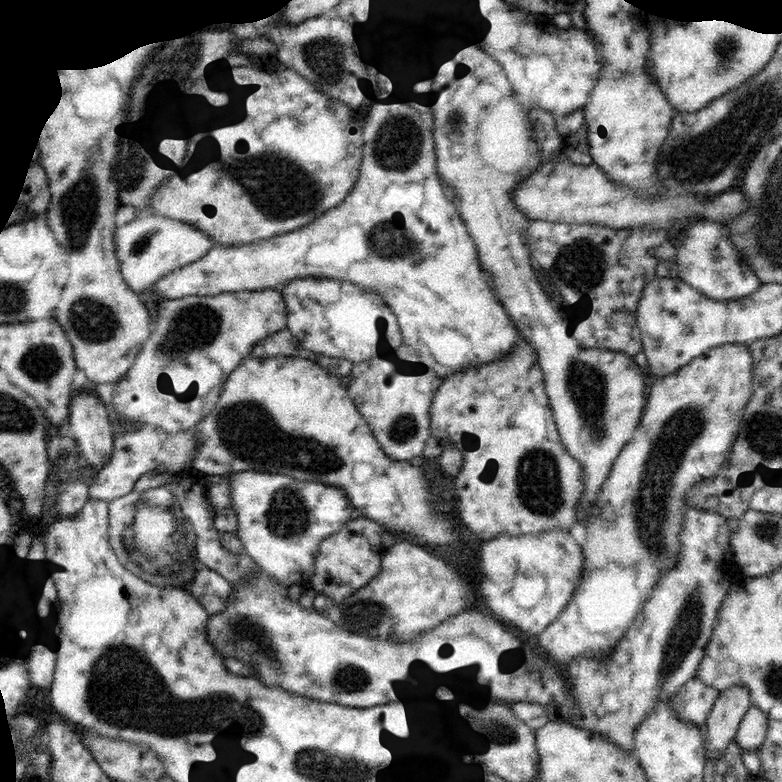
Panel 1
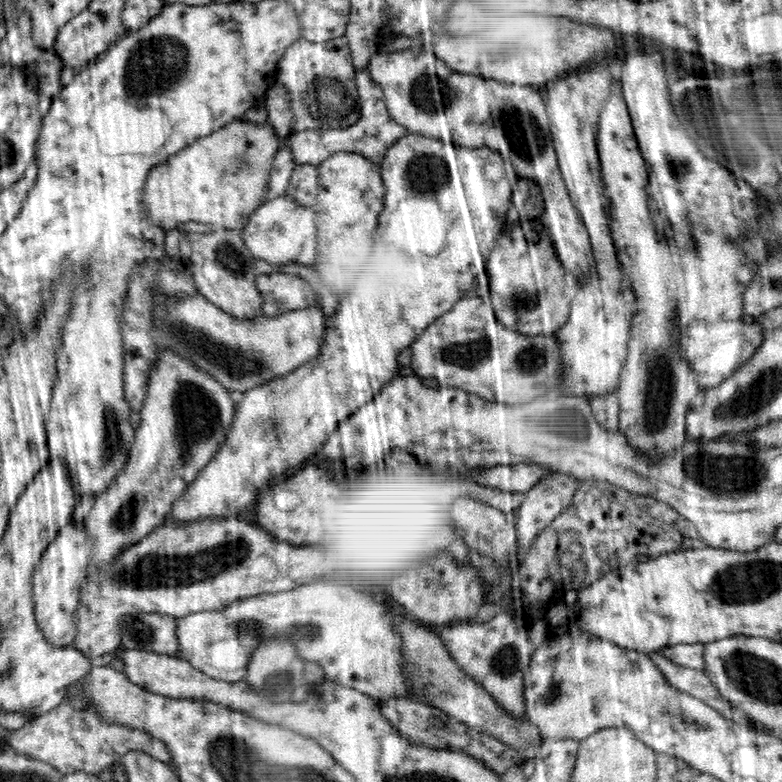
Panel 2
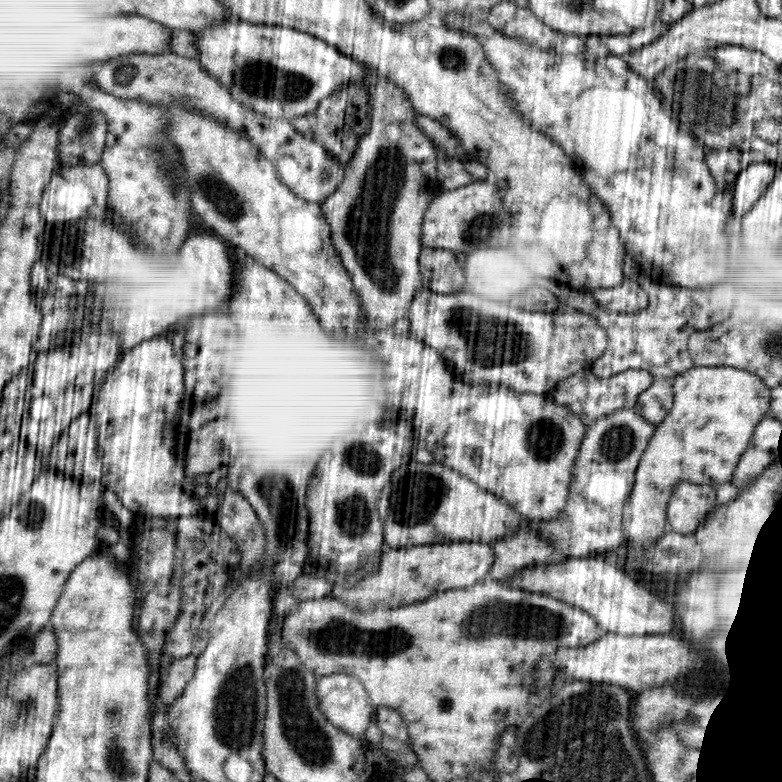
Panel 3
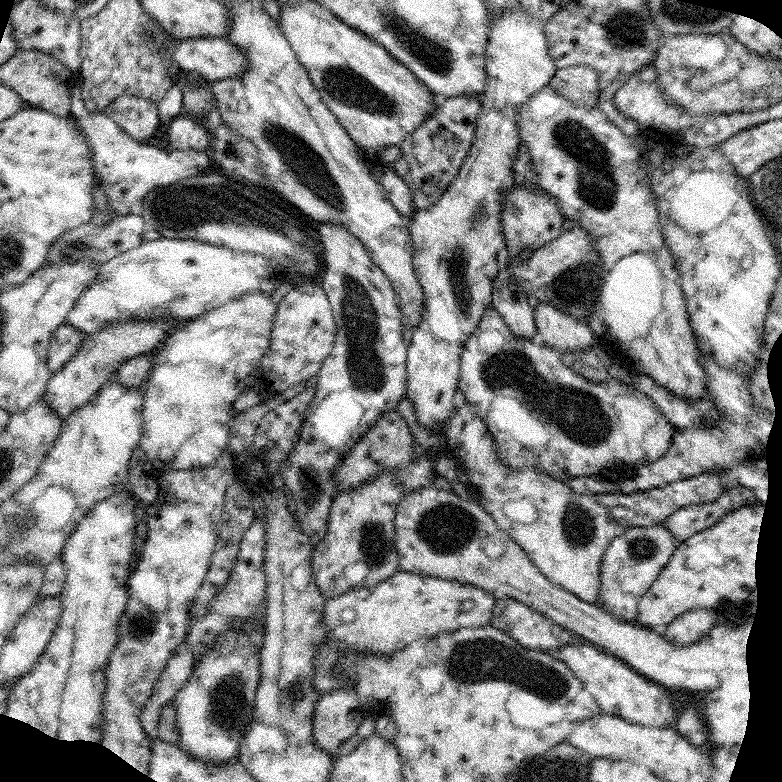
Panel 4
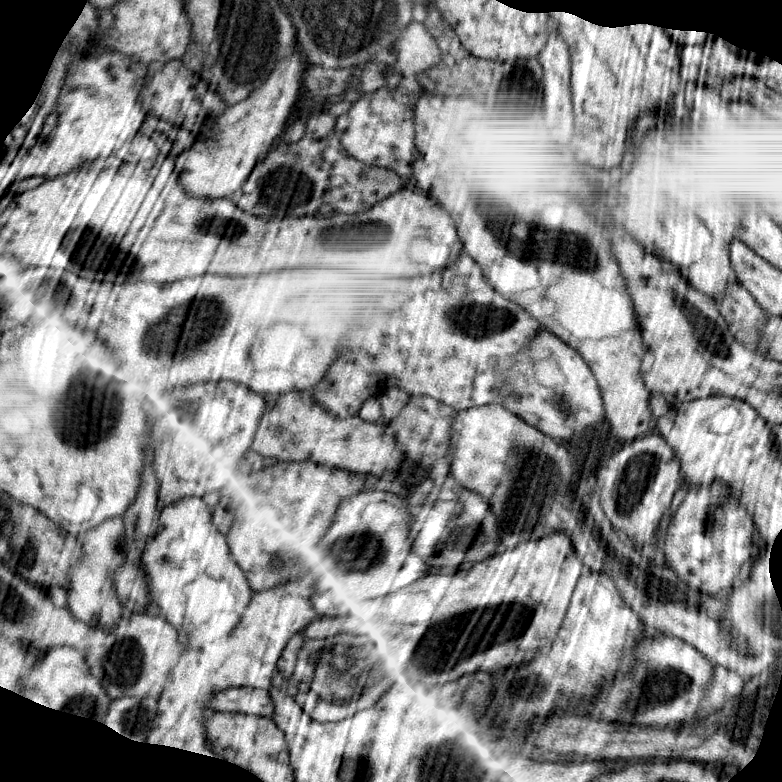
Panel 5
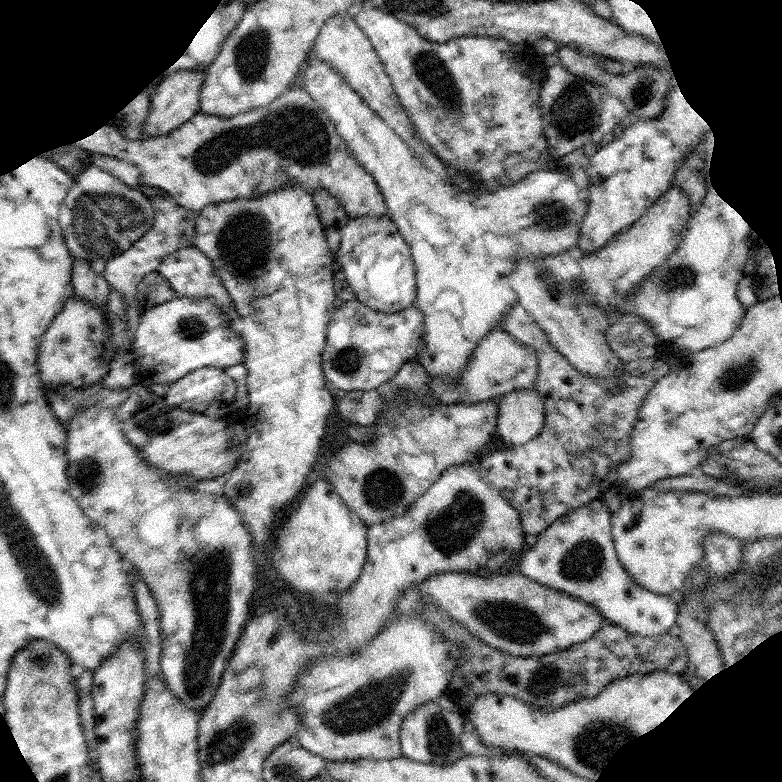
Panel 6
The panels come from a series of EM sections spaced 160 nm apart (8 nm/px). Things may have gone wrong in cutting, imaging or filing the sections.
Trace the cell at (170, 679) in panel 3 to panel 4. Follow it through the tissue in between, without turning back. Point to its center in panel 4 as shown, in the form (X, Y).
(176, 673)

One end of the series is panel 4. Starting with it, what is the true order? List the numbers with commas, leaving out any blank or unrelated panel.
4, 3, 2, 6, 1, 5

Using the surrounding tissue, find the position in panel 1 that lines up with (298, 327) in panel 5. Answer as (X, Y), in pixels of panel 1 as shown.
(465, 347)

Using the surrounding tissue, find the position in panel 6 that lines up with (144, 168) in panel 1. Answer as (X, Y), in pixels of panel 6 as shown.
(396, 4)

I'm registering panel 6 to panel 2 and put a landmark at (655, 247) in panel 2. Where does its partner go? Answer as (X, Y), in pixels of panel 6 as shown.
(447, 157)

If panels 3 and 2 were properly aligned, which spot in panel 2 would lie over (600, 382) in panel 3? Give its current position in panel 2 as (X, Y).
(373, 123)

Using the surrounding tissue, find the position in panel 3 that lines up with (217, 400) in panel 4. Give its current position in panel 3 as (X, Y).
(154, 442)

